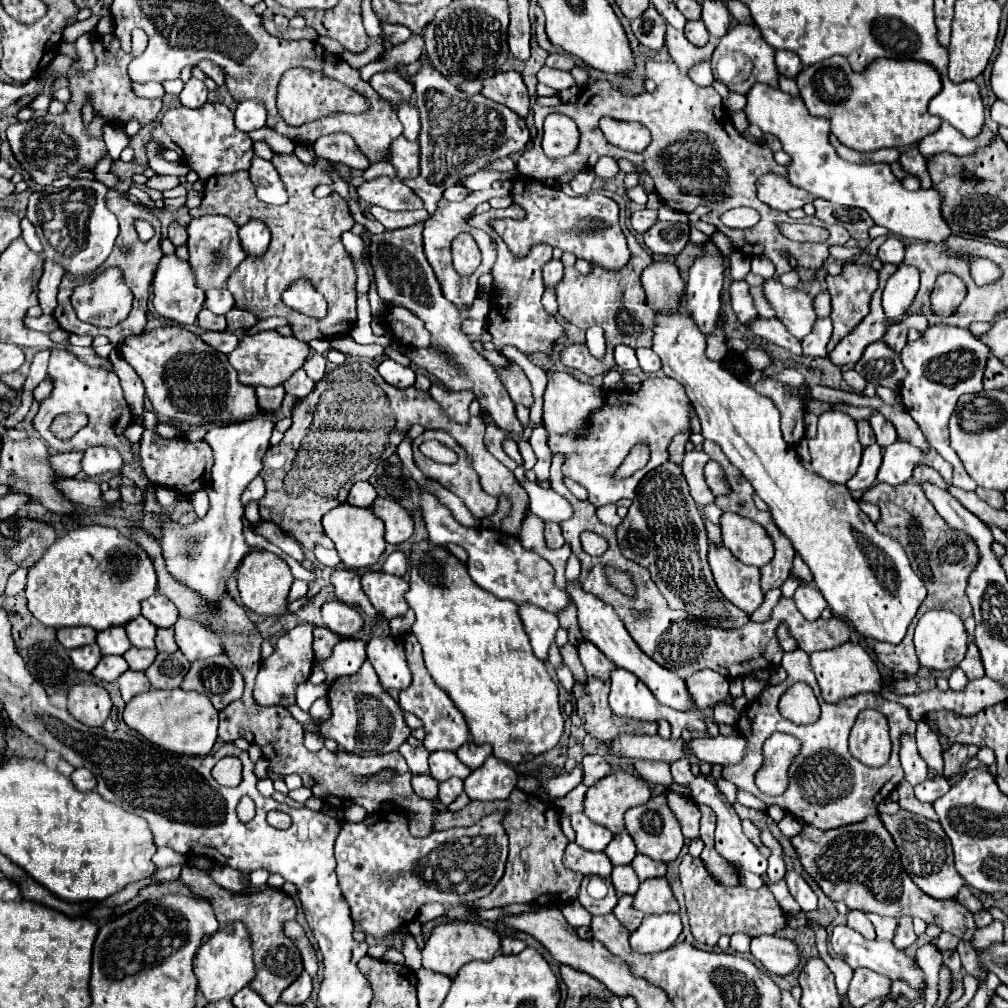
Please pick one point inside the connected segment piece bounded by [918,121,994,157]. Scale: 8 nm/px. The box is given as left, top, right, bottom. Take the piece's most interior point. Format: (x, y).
(947, 138)

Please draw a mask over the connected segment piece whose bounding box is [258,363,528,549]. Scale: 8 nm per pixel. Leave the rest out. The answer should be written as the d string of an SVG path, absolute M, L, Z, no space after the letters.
M352 363L332 369L320 379L312 393L298 399L292 409L292 427L284 433L284 443L270 447L264 455L264 469L260 477L266 483L266 495L258 501L260 515L266 521L276 523L284 533L290 533L304 549L324 545L334 549L332 539L322 529L322 517L342 505L348 491L356 481L366 481L378 463L388 459L404 433L412 425L424 425L426 429L444 429L460 441L460 445L472 455L474 469L482 479L482 487L494 497L510 497L510 513L502 519L502 531L510 535L520 533L522 519L528 511L528 495L498 459L494 459L484 447L484 423L480 417L472 417L468 425L460 425L442 411L442 407L422 389L406 387L396 389L388 385L380 373L368 363Z

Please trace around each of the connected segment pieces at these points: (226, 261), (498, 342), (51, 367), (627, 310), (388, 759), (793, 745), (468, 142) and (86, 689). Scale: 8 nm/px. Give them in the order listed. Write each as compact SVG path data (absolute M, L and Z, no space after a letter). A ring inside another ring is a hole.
M206 215L192 219L186 227L188 231L188 249L190 249L190 267L194 269L198 287L208 289L224 289L228 277L236 271L236 267L246 259L246 251L240 245L238 225L222 215Z
M512 203L506 209L490 209L486 213L474 215L468 223L472 227L478 227L482 231L486 231L492 239L496 239L498 249L496 249L496 263L490 271L490 275L494 277L494 301L488 313L488 333L492 335L492 343L496 347L496 351L502 351L504 345L514 345L516 349L524 351L524 353L534 353L534 351L544 351L550 353L552 347L556 345L556 341L560 337L564 337L564 327L560 323L556 323L554 317L550 317L540 299L544 293L544 283L542 283L542 267L552 259L552 247L548 245L536 245L528 257L524 259L514 259L512 251L504 245L504 241L496 235L496 231L488 225L488 221L492 219L502 219L502 217L512 217L512 219L524 219L526 211Z
M54 349L50 353L50 363L48 363L48 375L54 379L54 391L52 395L42 403L40 413L34 417L34 427L40 433L40 437L56 451L64 453L64 451L86 451L92 445L106 445L106 447L114 447L120 451L120 455L124 457L126 463L130 463L134 459L132 453L132 445L128 443L128 439L122 435L124 429L128 427L128 423L134 421L132 411L128 411L128 403L124 399L122 387L120 387L120 379L114 371L108 369L100 369L100 367L90 367L88 363L80 361L74 353L66 351L66 349ZM70 411L82 411L88 415L88 423L74 433L70 439L56 439L56 435L50 431L52 421L62 415L62 413L70 413Z
M603 192L616 201L619 206L619 224L630 249L630 261L620 269L604 269L592 263L592 271L588 275L582 275L578 271L566 271L564 279L556 287L556 297L560 305L560 315L568 321L578 325L580 329L588 329L590 325L600 325L606 333L606 355L602 361L590 355L586 345L570 345L562 351L560 361L564 367L580 369L588 377L596 377L612 369L614 363L614 347L616 345L628 345L632 349L638 347L652 347L652 309L646 305L646 295L640 283L640 271L652 263L652 255L640 247L636 237L630 233L626 226L626 205L622 196L612 192Z
M244 679L244 681L246 681L246 685L244 685L242 699L230 703L224 711L220 711L220 729L218 729L220 741L232 743L238 737L244 737L250 743L260 745L262 753L270 761L272 773L276 773L280 777L296 773L302 777L304 787L310 787L310 789L324 787L332 795L330 805L336 805L336 807L344 805L344 809L346 809L346 807L358 803L368 813L374 813L382 801L390 801L398 807L406 807L412 811L412 819L410 819L412 835L424 837L432 831L432 815L436 815L438 811L434 809L432 801L420 799L412 791L412 787L410 787L412 773L408 771L408 765L398 751L376 755L376 757L356 757L356 755L344 753L344 751L330 753L328 749L322 749L320 753L312 753L304 747L303 726L298 721L294 721L292 715L284 707L258 707L252 697L254 679ZM384 769L392 769L394 777L384 783L378 783L374 777Z
M774 733L764 743L764 767L756 773L756 785L766 795L782 795L788 787L788 767L800 753L800 741L786 733Z
M424 51L420 61L422 67L414 75L414 93L422 123L418 135L420 173L404 183L424 201L424 209L432 215L446 187L462 183L466 177L482 171L492 163L492 159L496 161L500 157L520 153L526 147L530 133L524 119L506 105L488 101L484 95L466 95L456 85L448 83L448 79L428 65Z
M78 683L68 689L68 713L88 727L102 727L110 709L110 695L98 683Z

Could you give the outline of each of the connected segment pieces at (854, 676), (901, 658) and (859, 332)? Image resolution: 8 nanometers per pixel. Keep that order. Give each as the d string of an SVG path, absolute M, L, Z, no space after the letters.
M844 643L834 649L818 651L810 655L810 665L818 677L822 699L828 703L838 703L840 699L858 695L858 693L878 693L882 689L882 677L878 673L876 663L866 653L866 649L858 643Z
M914 619L910 623L908 633L906 633L906 637L904 637L904 641L900 645L890 645L890 643L882 643L882 641L866 637L868 647L874 649L878 661L882 665L886 665L892 671L906 673L906 675L916 675L918 673L920 663L918 663L918 657L916 657L916 651L914 651L914 643L912 643L912 633L914 633L916 621L918 619Z
M884 263L882 269L880 269L880 283L878 283L878 289L874 291L872 295L872 301L870 301L870 313L868 317L864 317L864 321L858 323L856 329L852 329L838 345L836 349L828 355L832 359L832 363L836 365L844 365L844 363L856 363L862 353L864 353L864 347L868 347L870 343L874 341L880 341L886 333L886 329L894 323L892 319L886 319L882 315L882 303L880 303L880 297L882 297L882 289L886 285L886 279L896 273L896 265L892 263Z

